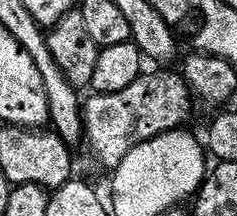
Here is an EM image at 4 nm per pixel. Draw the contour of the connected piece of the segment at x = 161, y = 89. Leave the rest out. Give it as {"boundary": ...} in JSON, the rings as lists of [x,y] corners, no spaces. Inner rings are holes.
{"boundary":[[[157,68],[154,74],[142,72],[119,92],[93,92],[89,99],[84,99],[81,108],[83,142],[89,145],[98,164],[106,166],[106,171],[112,172],[119,160],[123,160],[123,156],[135,148],[135,144],[168,130],[178,129],[184,123],[181,121],[188,116],[191,103],[189,86],[176,69],[169,69],[173,68]]]}

